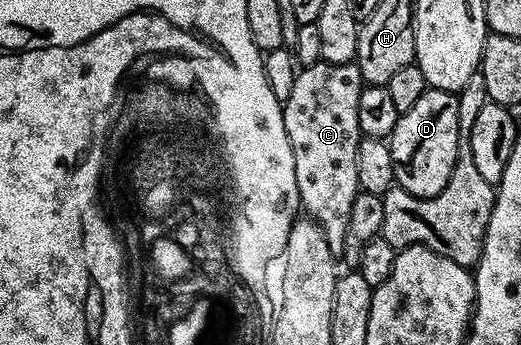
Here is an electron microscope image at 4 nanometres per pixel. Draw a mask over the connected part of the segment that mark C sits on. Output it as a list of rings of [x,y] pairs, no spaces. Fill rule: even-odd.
[[[356,61],[347,64],[317,62],[298,69],[295,88],[283,103],[285,131],[295,156],[296,197],[306,215],[323,232],[334,256],[347,250],[347,220],[359,192],[355,160],[363,137],[359,128],[361,73]]]

